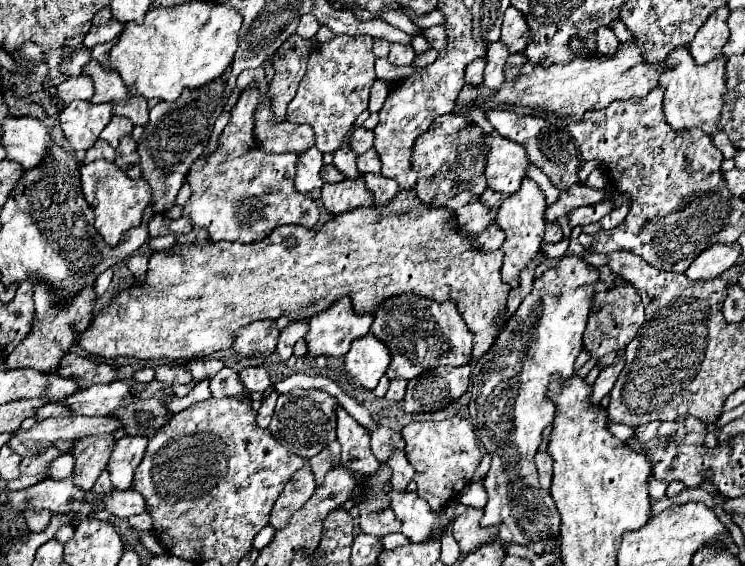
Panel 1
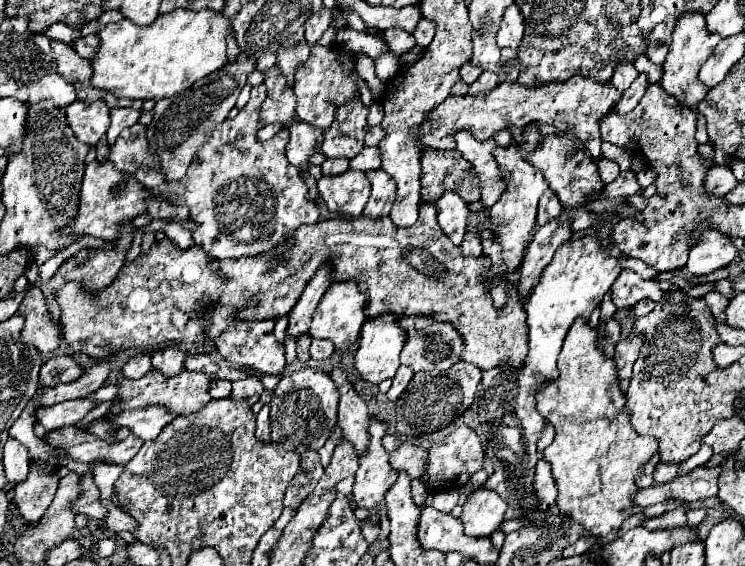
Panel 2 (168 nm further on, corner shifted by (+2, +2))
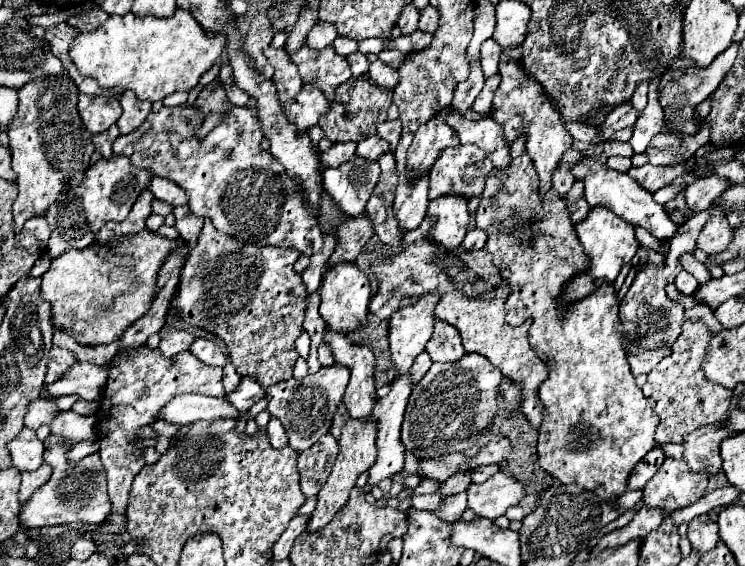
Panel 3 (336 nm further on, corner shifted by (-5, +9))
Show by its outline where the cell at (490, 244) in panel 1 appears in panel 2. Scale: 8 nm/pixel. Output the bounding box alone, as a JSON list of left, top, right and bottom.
[461,230,483,256]

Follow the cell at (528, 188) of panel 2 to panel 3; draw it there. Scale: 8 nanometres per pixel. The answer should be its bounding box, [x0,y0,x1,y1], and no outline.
[492,59,574,195]

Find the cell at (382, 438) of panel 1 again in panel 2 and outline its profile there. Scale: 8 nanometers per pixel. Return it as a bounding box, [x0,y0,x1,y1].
[389,440,427,478]

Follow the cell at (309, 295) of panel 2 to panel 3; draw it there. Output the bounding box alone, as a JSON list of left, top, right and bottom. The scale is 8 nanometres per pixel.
[328,213,374,267]

